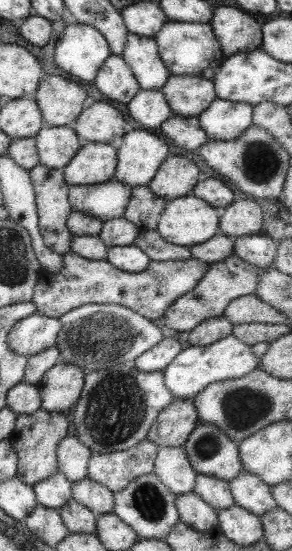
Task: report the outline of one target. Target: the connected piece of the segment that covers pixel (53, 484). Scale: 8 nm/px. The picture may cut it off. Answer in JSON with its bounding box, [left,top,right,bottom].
[32,472,72,510]

